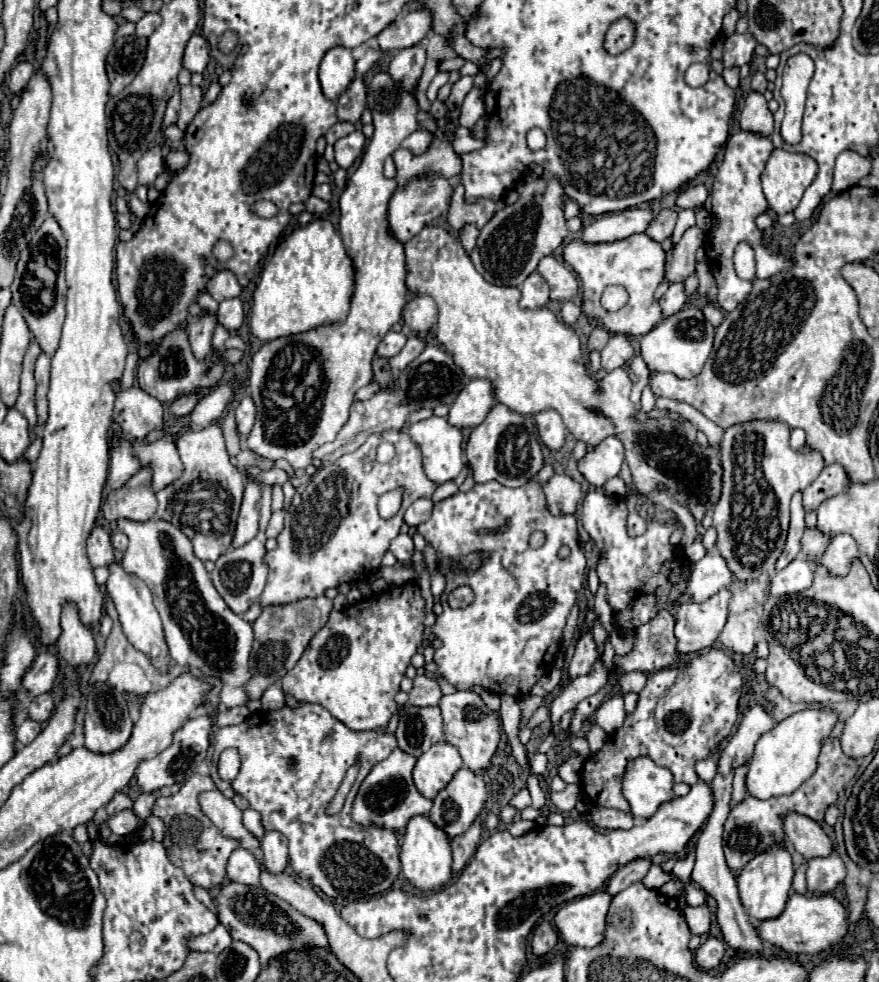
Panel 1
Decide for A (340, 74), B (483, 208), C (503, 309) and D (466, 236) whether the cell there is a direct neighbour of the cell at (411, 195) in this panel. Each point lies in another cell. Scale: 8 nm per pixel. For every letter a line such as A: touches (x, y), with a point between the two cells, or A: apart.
A: apart
B: touches (450, 195)
C: touches (416, 233)
D: apart

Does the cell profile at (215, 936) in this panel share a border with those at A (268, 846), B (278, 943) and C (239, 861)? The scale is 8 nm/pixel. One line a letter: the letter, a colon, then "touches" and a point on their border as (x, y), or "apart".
A: apart
B: touches (227, 929)
C: apart

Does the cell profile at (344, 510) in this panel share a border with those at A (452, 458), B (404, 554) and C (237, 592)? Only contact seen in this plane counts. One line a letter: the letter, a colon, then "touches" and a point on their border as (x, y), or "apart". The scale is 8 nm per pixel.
A: touches (421, 457)
B: touches (391, 541)
C: touches (266, 575)

